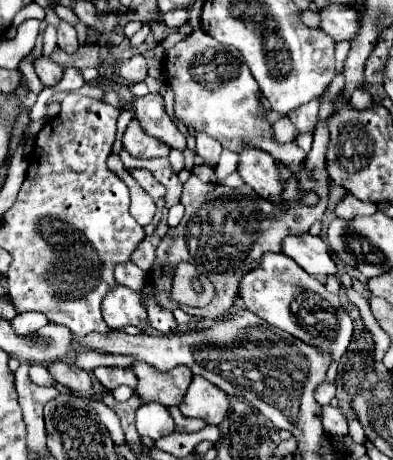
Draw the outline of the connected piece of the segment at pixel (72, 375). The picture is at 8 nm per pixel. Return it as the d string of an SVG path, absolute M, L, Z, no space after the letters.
M52 364L52 366L48 366L48 370L50 370L52 378L56 382L60 382L64 388L68 388L70 392L88 394L94 388L90 374L84 370L78 370L72 364Z

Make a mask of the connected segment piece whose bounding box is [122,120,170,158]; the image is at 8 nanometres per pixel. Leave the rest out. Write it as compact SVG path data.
M134 120L126 128L122 144L124 150L134 158L156 158L156 156L168 156L170 152L170 148L164 146L160 140L144 134L144 130L140 130L140 124L136 124Z

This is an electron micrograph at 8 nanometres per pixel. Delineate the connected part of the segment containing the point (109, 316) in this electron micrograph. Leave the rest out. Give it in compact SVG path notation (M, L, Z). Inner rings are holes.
M116 286L116 290L108 292L102 302L102 316L110 328L146 328L146 310L140 304L140 294L126 286Z

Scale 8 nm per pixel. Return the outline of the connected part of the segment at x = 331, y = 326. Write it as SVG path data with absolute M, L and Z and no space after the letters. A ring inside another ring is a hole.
M266 254L260 266L244 276L244 282L240 284L240 298L246 302L250 312L266 320L270 326L290 332L308 346L318 346L320 350L330 352L334 362L342 358L350 344L354 326L346 310L340 306L338 296L330 294L320 280L304 272L284 254Z

